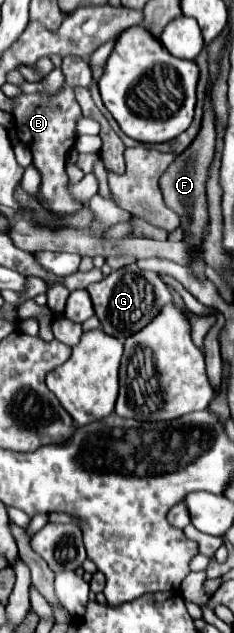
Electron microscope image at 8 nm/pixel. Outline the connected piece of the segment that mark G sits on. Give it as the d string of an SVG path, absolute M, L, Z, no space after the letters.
M134 263L112 271L98 283L92 283L88 287L88 293L92 297L96 317L102 323L102 331L116 339L126 339L128 335L134 335L136 331L146 327L160 313L160 309L172 301L172 295L162 279L156 273L144 271Z

